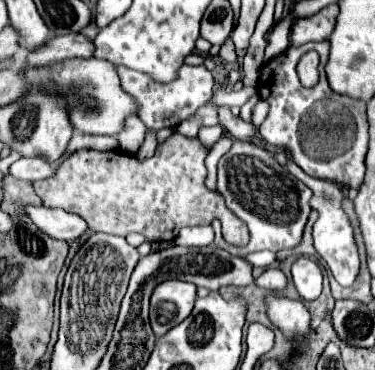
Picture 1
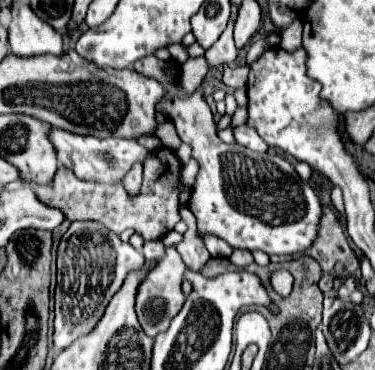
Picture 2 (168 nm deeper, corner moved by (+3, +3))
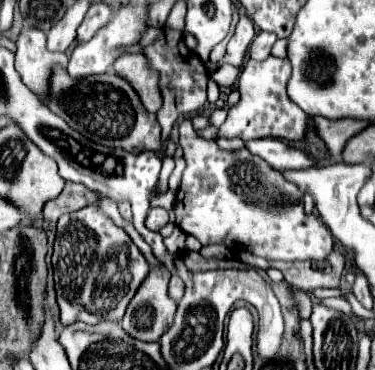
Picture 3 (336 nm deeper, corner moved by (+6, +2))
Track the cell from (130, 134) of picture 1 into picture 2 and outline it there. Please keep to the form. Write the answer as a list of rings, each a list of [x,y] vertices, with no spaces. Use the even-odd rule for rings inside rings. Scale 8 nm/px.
[[[170,121],[159,124],[155,136],[161,141],[163,146],[172,150],[178,149],[182,144],[174,124]]]

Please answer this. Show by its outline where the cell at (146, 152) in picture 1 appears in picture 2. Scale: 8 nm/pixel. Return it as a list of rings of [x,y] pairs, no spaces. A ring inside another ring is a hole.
[[[138,164],[134,170],[130,170],[126,176],[124,176],[124,188],[126,192],[130,192],[132,196],[136,196],[140,192],[140,184],[142,184],[142,166]]]

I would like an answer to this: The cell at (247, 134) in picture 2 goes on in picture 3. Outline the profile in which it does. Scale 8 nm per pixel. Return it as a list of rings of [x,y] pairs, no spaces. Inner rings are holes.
[[[253,139],[253,141],[247,141],[245,147],[253,155],[259,155],[261,159],[265,159],[269,165],[273,165],[279,171],[313,167],[313,161],[303,151],[289,147],[281,139]]]

